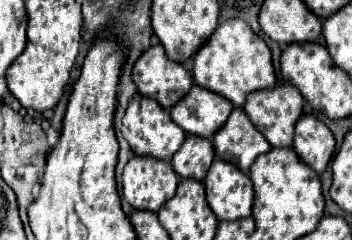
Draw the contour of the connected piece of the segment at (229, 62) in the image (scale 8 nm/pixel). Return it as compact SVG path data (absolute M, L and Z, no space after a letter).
M225 20L215 28L213 36L193 56L193 78L197 86L225 96L233 106L243 106L249 92L275 88L277 82L271 50L243 20Z

